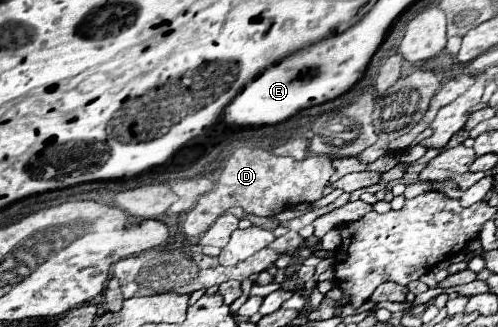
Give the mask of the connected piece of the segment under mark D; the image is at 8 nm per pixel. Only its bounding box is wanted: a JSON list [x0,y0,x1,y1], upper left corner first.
[182,147,336,237]

